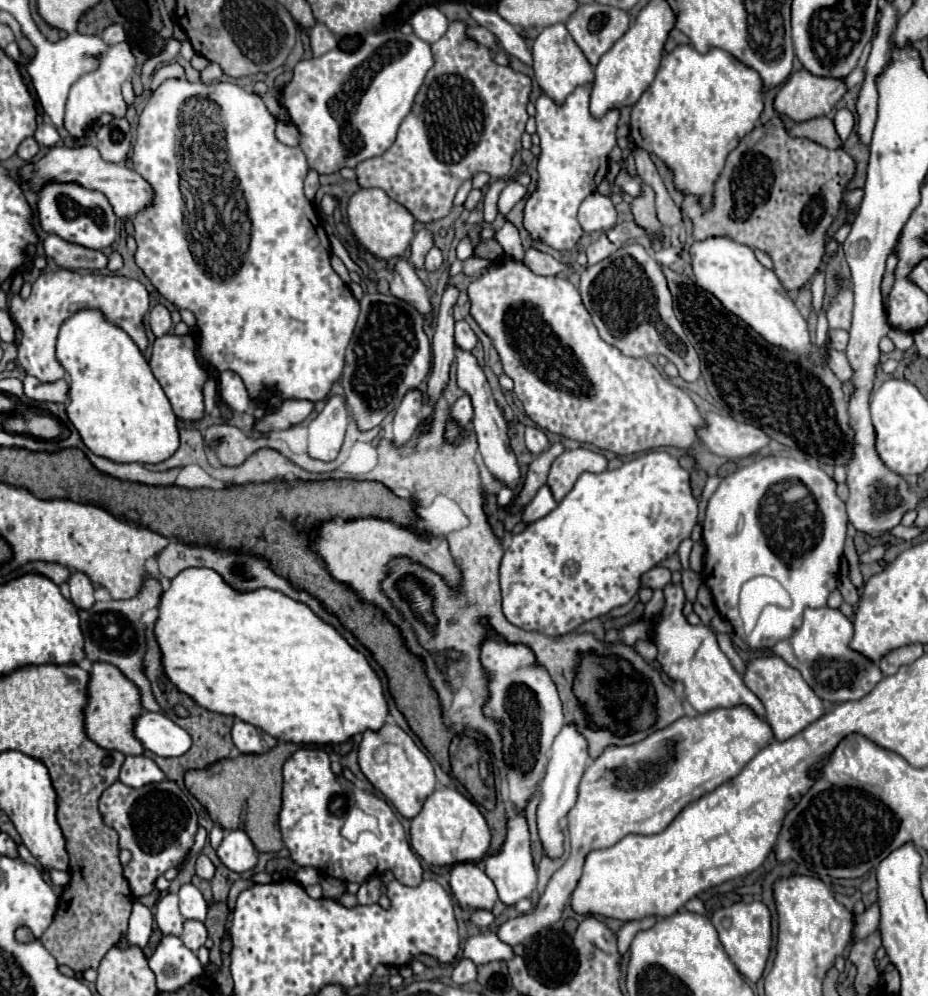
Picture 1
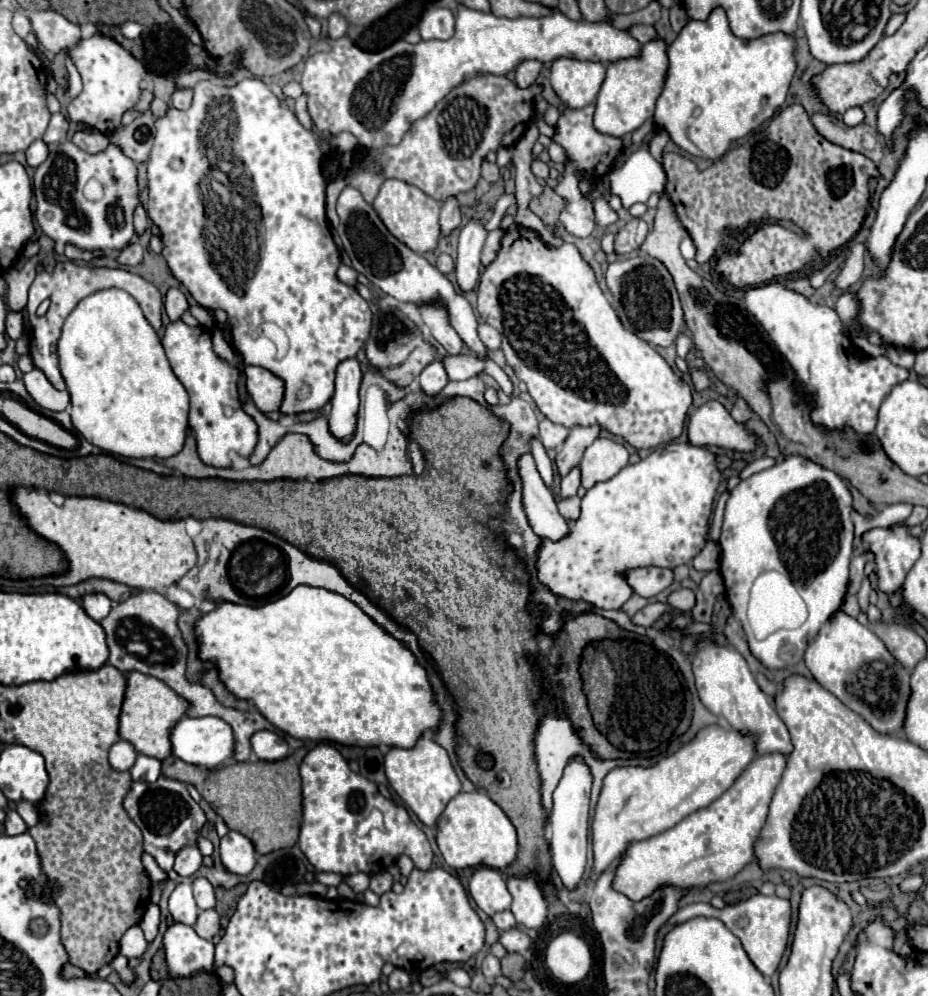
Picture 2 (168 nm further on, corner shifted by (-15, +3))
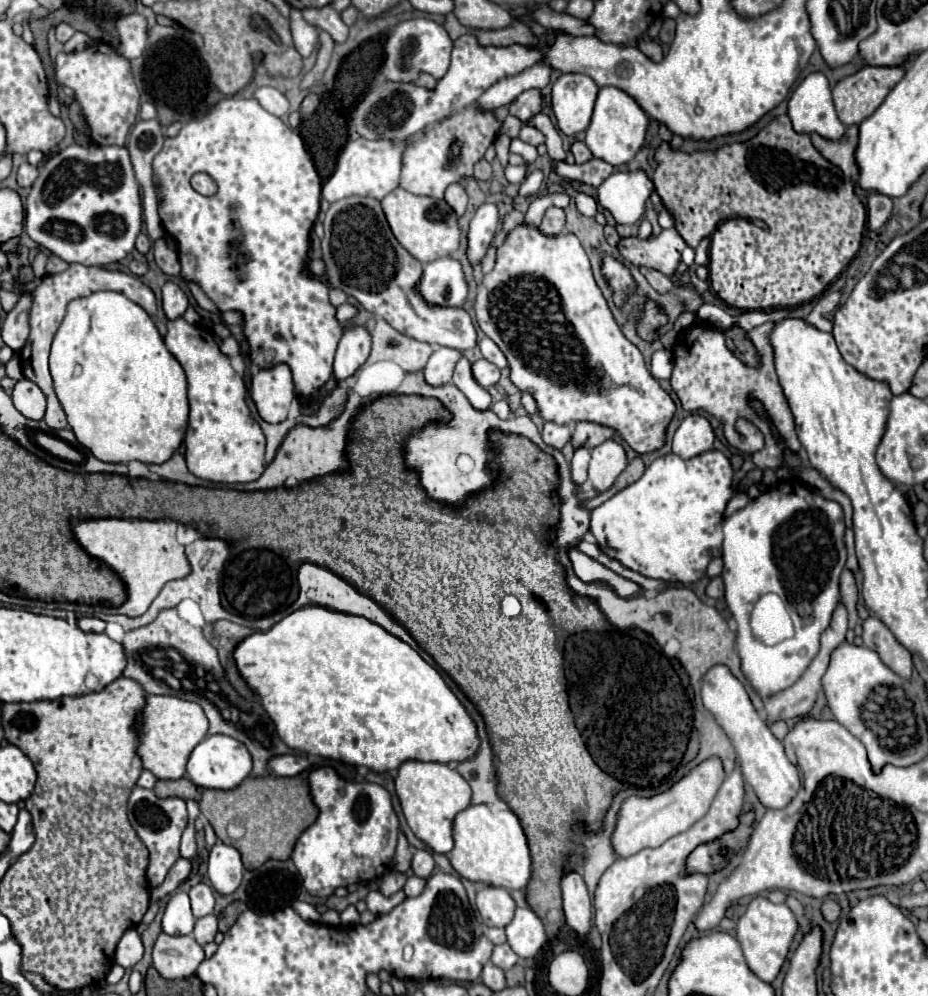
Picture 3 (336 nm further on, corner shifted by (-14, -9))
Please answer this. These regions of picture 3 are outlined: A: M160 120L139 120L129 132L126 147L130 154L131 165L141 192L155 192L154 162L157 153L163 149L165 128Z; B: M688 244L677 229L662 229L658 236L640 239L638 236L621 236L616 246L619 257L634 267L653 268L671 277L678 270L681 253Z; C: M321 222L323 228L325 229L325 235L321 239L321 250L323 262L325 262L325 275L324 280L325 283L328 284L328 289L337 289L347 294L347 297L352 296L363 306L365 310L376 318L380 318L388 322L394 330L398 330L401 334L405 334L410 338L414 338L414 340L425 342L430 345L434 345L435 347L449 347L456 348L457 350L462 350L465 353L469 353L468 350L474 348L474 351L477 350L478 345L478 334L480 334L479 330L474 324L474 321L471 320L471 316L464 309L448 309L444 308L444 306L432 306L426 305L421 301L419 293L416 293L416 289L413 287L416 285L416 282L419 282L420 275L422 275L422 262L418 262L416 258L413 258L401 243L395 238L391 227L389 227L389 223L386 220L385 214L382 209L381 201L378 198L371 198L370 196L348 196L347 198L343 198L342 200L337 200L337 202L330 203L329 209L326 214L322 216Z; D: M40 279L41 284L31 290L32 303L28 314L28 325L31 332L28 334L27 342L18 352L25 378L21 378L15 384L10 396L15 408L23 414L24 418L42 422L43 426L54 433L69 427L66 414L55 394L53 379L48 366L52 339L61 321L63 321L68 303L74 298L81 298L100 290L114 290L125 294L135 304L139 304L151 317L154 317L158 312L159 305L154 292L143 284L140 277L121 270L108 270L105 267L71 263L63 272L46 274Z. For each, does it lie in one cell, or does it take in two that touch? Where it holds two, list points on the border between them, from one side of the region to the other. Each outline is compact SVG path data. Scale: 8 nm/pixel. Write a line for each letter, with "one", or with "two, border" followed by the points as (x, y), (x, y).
A: one
B: one
C: one
D: two, border (25, 378), (30, 379), (45, 398), (42, 421)

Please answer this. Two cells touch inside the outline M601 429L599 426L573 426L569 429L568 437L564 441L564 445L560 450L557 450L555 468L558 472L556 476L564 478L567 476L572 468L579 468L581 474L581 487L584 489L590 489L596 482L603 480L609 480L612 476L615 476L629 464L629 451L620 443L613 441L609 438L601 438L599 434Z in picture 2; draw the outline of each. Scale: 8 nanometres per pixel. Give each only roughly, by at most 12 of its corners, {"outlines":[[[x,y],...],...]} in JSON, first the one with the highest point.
{"outlines":[[[573,426],[557,450],[556,476],[578,467],[599,426]],[[598,437],[578,463],[581,487],[609,480],[629,451]]]}

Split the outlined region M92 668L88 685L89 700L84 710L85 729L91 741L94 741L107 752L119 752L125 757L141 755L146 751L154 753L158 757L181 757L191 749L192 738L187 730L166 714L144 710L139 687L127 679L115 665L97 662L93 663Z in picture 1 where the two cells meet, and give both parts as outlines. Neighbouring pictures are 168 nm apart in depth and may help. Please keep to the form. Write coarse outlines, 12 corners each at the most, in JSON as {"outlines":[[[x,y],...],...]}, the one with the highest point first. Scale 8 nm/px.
{"outlines":[[[93,663],[87,736],[107,752],[147,750],[134,733],[139,687]],[[144,710],[135,736],[158,757],[181,757],[192,738],[172,718]]]}

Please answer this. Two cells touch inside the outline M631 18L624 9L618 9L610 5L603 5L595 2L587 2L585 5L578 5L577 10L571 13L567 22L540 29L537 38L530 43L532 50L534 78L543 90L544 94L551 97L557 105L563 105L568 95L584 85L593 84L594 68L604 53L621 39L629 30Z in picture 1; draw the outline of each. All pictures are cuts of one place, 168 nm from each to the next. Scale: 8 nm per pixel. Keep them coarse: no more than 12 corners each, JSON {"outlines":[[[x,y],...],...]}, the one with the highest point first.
{"outlines":[[[578,5],[565,27],[593,68],[629,30],[624,9]],[[564,23],[530,47],[534,78],[563,105],[594,68]]]}

